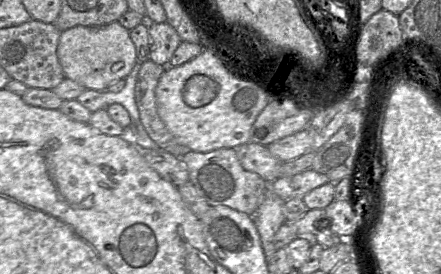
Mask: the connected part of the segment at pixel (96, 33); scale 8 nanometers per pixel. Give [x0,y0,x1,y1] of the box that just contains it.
[57,21,137,91]

